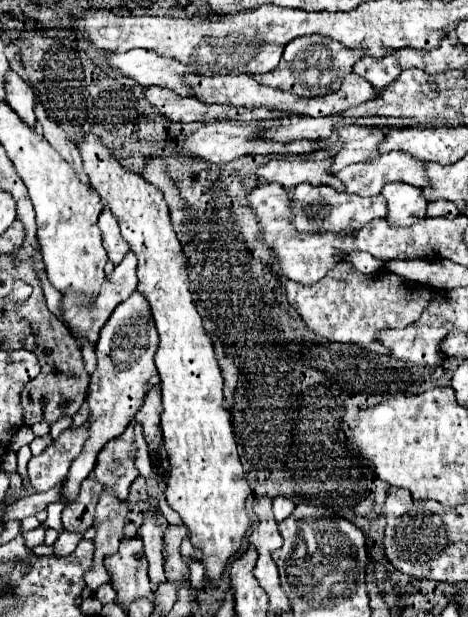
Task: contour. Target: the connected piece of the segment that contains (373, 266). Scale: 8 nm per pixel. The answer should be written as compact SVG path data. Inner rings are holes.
M368 252L350 254L350 256L346 256L344 260L352 262L352 264L354 264L354 268L356 268L356 270L360 270L360 272L364 272L364 274L372 274L372 272L376 272L376 270L384 268L384 264L386 264L384 260L380 260L380 258L374 258L374 256L370 256Z

